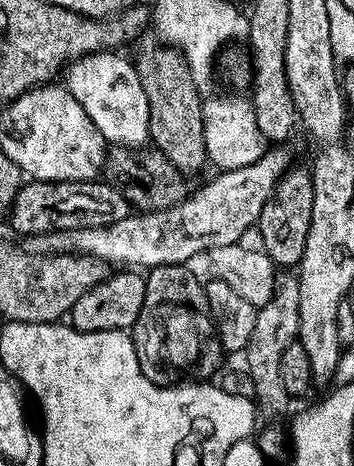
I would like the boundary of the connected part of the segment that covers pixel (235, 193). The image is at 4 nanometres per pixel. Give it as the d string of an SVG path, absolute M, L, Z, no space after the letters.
M284 146L269 147L252 165L221 171L209 184L193 191L182 202L162 212L141 212L101 228L79 228L69 232L49 232L39 237L34 248L40 254L93 256L105 265L131 266L151 270L167 264L187 265L199 252L211 253L218 246L241 243L248 231L257 227L262 206L272 197L276 184L294 160Z

